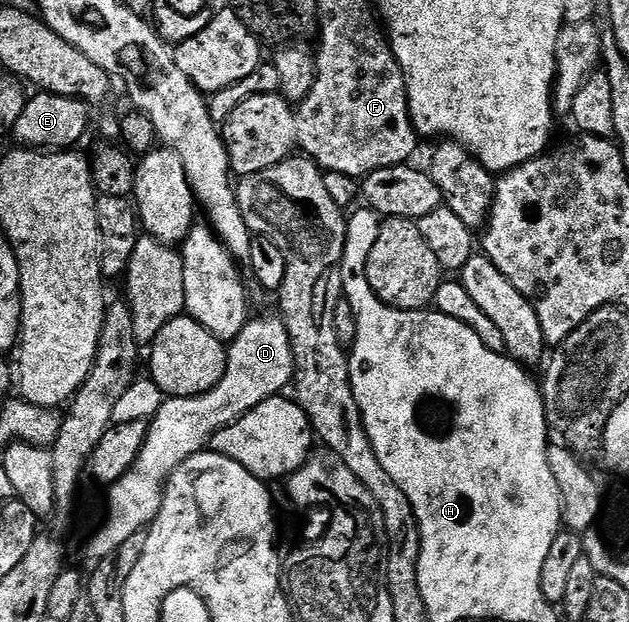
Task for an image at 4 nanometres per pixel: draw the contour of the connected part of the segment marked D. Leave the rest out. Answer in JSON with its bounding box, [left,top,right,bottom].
[128,317,295,494]

